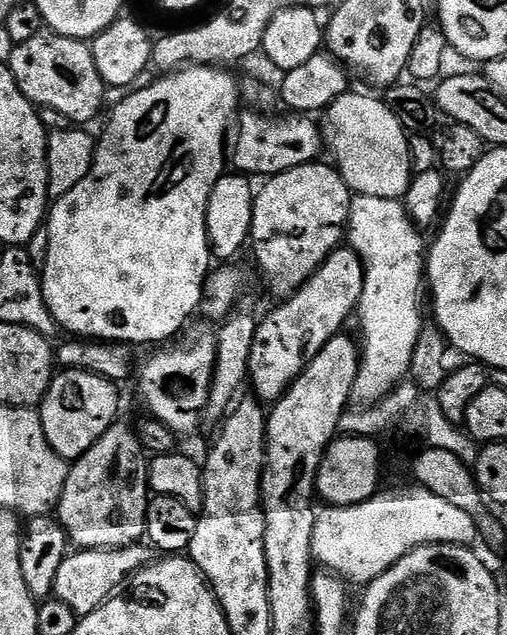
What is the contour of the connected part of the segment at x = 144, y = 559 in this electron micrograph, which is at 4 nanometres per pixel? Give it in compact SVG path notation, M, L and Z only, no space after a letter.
M135 543L119 549L78 549L71 552L60 563L60 571L56 574L53 596L60 603L68 603L79 618L92 615L115 593L125 586L139 569L146 568L152 560L152 553L145 544Z

